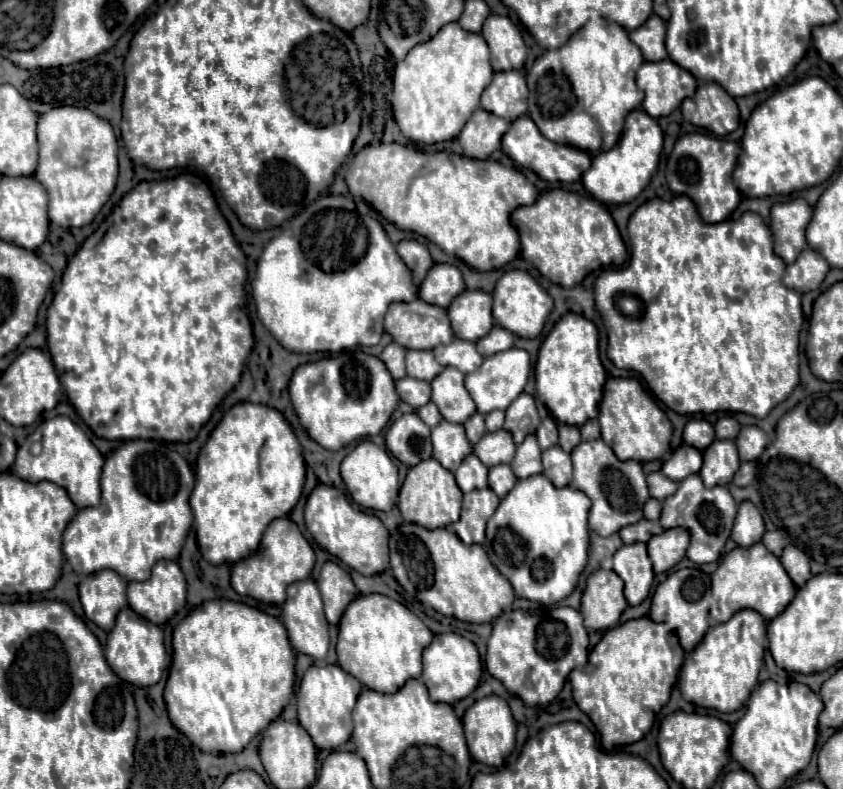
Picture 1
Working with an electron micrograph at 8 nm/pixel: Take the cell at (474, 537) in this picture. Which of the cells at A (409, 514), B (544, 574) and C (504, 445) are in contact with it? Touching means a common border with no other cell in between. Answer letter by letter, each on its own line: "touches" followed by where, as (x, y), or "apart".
A: touches (460, 512)
B: touches (488, 520)
C: apart

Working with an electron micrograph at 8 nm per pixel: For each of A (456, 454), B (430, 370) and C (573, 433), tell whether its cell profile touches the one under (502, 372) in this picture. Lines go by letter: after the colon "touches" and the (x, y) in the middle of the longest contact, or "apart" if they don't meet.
A: apart
B: apart
C: apart

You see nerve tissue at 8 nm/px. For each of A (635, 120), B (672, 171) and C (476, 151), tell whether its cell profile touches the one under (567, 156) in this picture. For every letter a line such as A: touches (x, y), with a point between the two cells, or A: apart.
A: touches (587, 169)
B: apart
C: touches (504, 134)

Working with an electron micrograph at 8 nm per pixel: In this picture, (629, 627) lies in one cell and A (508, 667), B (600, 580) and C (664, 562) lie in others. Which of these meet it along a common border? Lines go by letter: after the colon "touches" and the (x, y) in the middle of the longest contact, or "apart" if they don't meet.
A: touches (580, 667)
B: touches (610, 628)
C: apart

